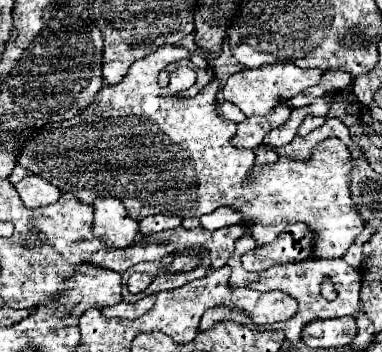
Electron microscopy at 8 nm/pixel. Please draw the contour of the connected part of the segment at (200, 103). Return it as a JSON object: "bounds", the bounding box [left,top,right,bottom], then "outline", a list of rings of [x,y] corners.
{"bounds":[19,46,363,260],"outline":[[[161,46],[153,54],[137,60],[121,84],[113,88],[103,86],[95,96],[95,104],[91,104],[87,112],[81,112],[63,124],[49,124],[39,130],[29,140],[27,148],[23,148],[19,164],[49,180],[61,192],[73,192],[83,204],[93,202],[97,196],[115,196],[125,202],[133,220],[143,220],[155,214],[199,218],[203,214],[211,214],[223,204],[229,204],[233,208],[243,208],[239,210],[243,218],[257,218],[257,224],[251,226],[251,234],[257,244],[273,242],[287,224],[305,222],[315,232],[315,254],[323,254],[327,260],[343,258],[355,236],[363,230],[363,220],[349,188],[351,152],[347,144],[339,138],[325,138],[315,146],[313,156],[307,162],[279,156],[275,164],[265,164],[255,170],[255,152],[231,146],[237,124],[223,120],[215,110],[217,92],[221,88],[221,82],[215,76],[193,100],[175,98],[169,88],[159,88],[157,74],[171,62],[181,59],[201,62],[201,68],[209,68],[207,58],[201,54],[189,52],[181,46]]]}

